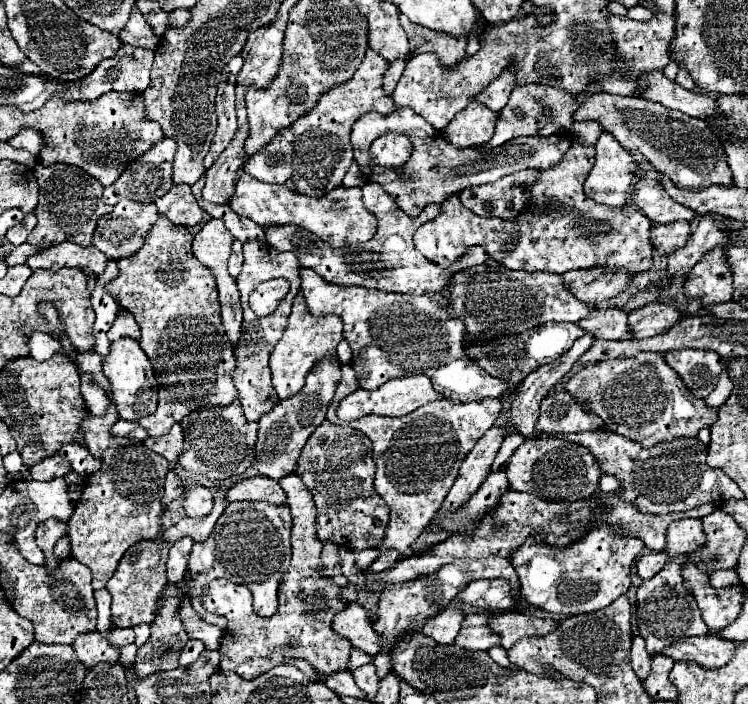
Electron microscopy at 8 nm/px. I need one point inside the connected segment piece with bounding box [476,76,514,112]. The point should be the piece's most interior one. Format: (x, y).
(495, 97)

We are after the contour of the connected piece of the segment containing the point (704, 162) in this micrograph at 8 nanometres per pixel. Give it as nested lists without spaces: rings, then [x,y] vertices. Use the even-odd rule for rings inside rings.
[[[606,92],[588,96],[582,108],[578,108],[578,116],[574,116],[574,120],[594,120],[602,124],[602,128],[610,132],[626,150],[642,152],[650,164],[658,172],[666,174],[678,188],[702,190],[712,184],[728,186],[732,182],[732,172],[728,168],[722,142],[704,120],[686,116],[678,110],[662,108],[662,104],[654,104],[650,100],[640,100],[636,96],[614,96]]]

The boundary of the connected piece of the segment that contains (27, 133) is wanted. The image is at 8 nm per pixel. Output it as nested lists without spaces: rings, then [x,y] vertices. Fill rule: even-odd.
[[[22,128],[22,132],[18,132],[14,138],[10,138],[8,144],[14,148],[24,148],[24,150],[32,152],[34,156],[38,156],[38,152],[42,148],[42,134],[34,132],[32,128]]]

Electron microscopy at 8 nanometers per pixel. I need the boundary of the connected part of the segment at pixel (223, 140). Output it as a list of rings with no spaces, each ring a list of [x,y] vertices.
[[[228,76],[218,84],[218,96],[216,96],[216,114],[218,114],[218,128],[212,140],[212,148],[204,158],[204,166],[212,166],[222,150],[230,144],[234,132],[236,132],[236,96],[234,96],[234,84],[236,78]]]

